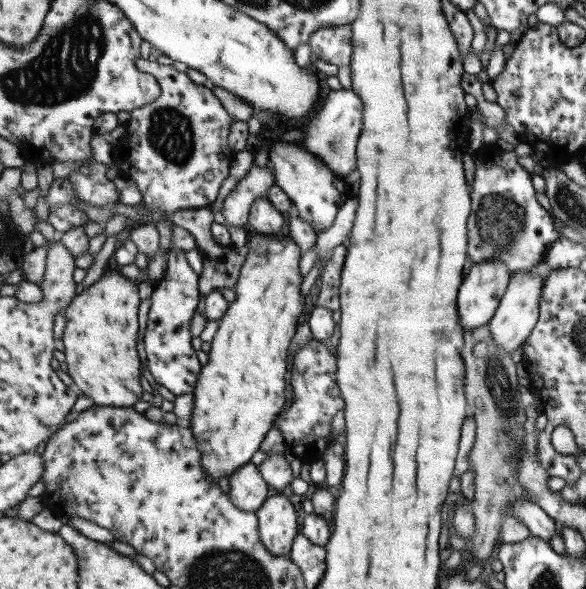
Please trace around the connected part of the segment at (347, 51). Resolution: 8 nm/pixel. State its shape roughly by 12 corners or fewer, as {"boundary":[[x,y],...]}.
{"boundary":[[352,24],[322,26],[310,39],[325,62],[350,66]]}

